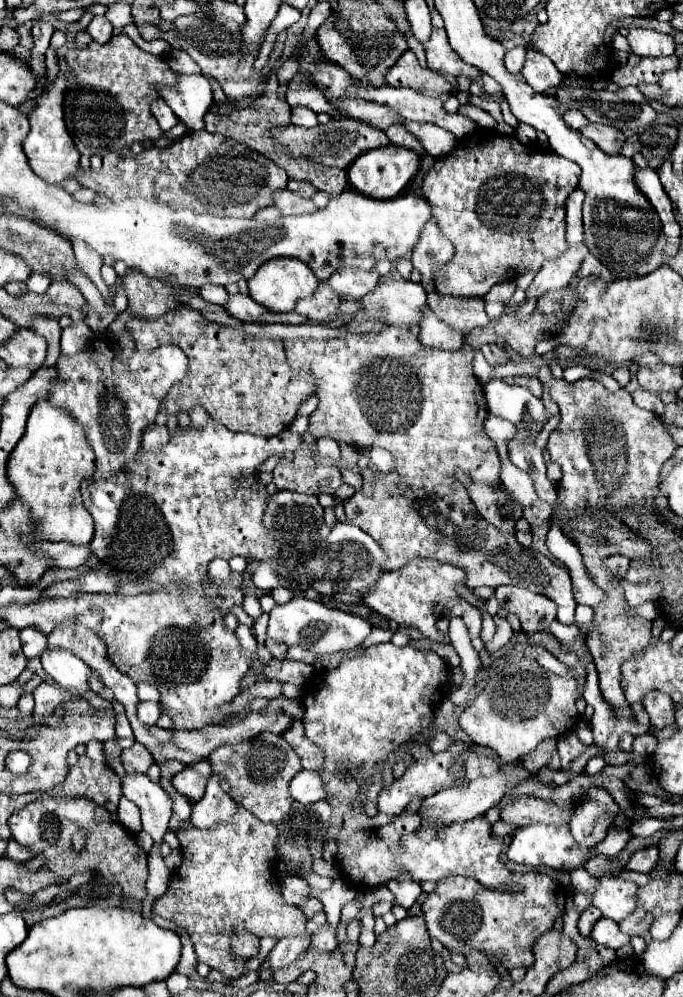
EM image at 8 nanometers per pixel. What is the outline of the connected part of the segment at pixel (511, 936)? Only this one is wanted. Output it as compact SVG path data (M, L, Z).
M529 871L527 879L519 881L519 885L521 885L521 889L517 893L503 893L503 891L485 889L471 877L453 877L451 875L451 877L439 879L435 891L431 891L431 895L427 895L427 899L423 903L423 915L427 921L427 929L431 927L431 937L439 939L449 951L455 951L461 955L469 953L471 949L479 951L479 947L481 947L483 953L495 955L505 969L513 969L517 965L531 967L533 965L531 949L533 949L535 939L541 933L545 933L547 929L551 929L555 919L559 915L563 915L563 911L565 911L565 891L551 877L547 877L543 873L535 873L535 871Z

